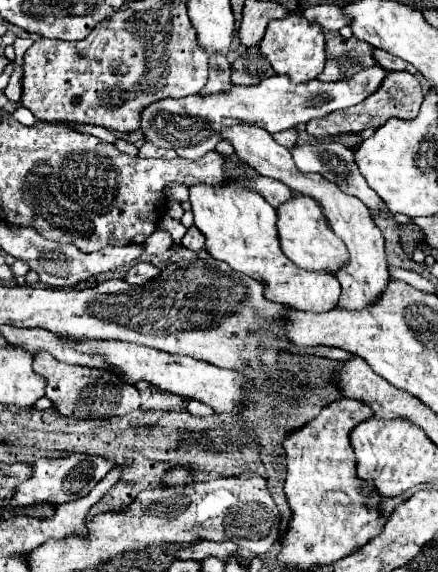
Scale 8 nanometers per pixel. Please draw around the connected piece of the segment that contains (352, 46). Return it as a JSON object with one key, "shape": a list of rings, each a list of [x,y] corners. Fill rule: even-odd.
{"shape":[[[340,35],[326,41],[326,67],[318,79],[322,81],[338,81],[358,73],[362,67],[372,67],[376,61],[372,57],[372,47],[362,43],[360,39],[342,39]],[[334,53],[334,57],[332,57]]]}

